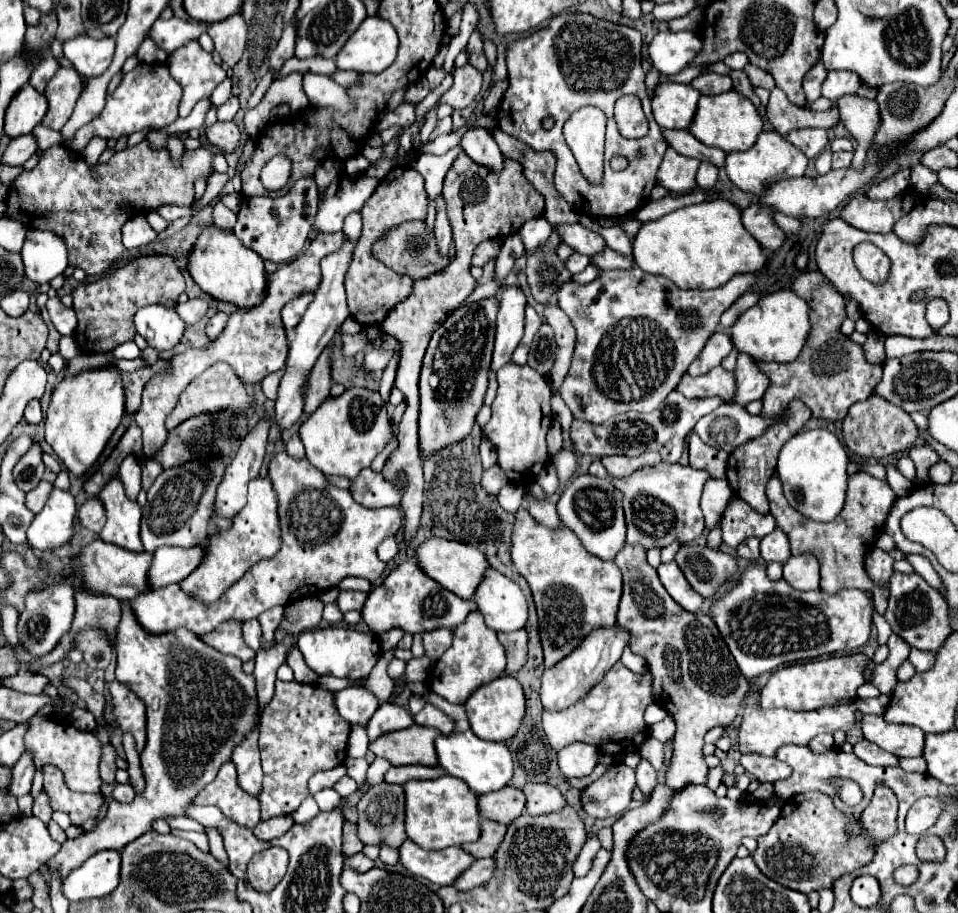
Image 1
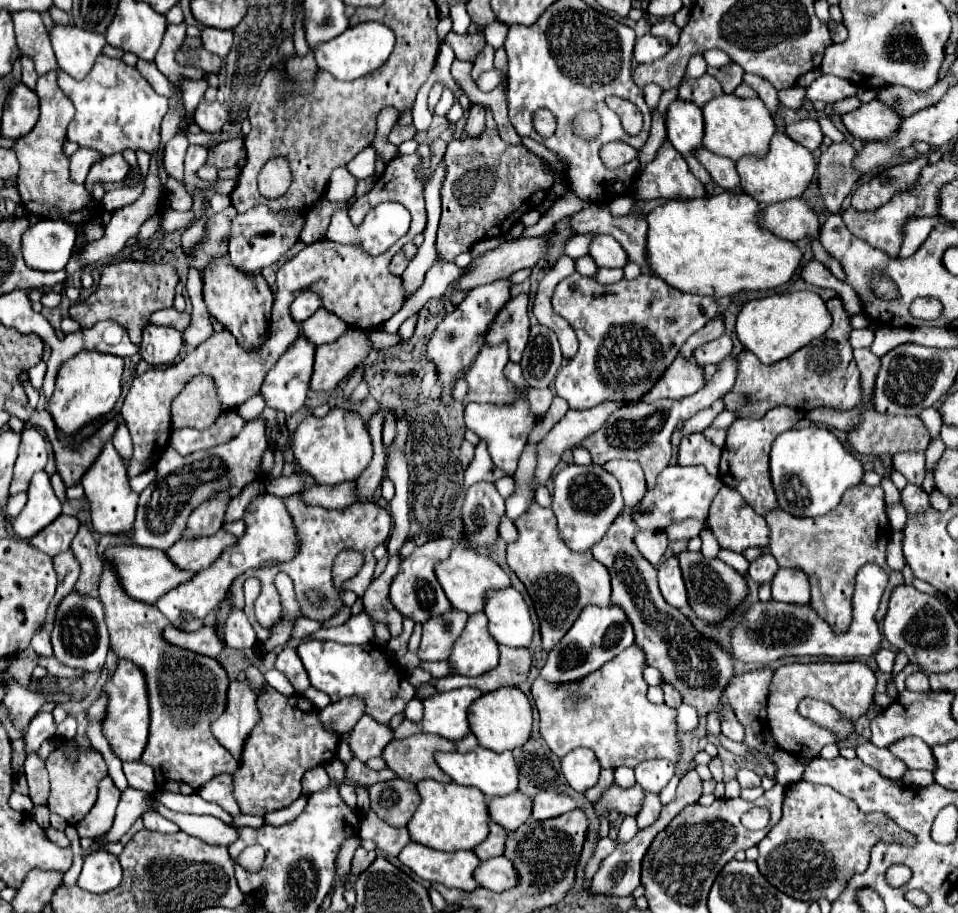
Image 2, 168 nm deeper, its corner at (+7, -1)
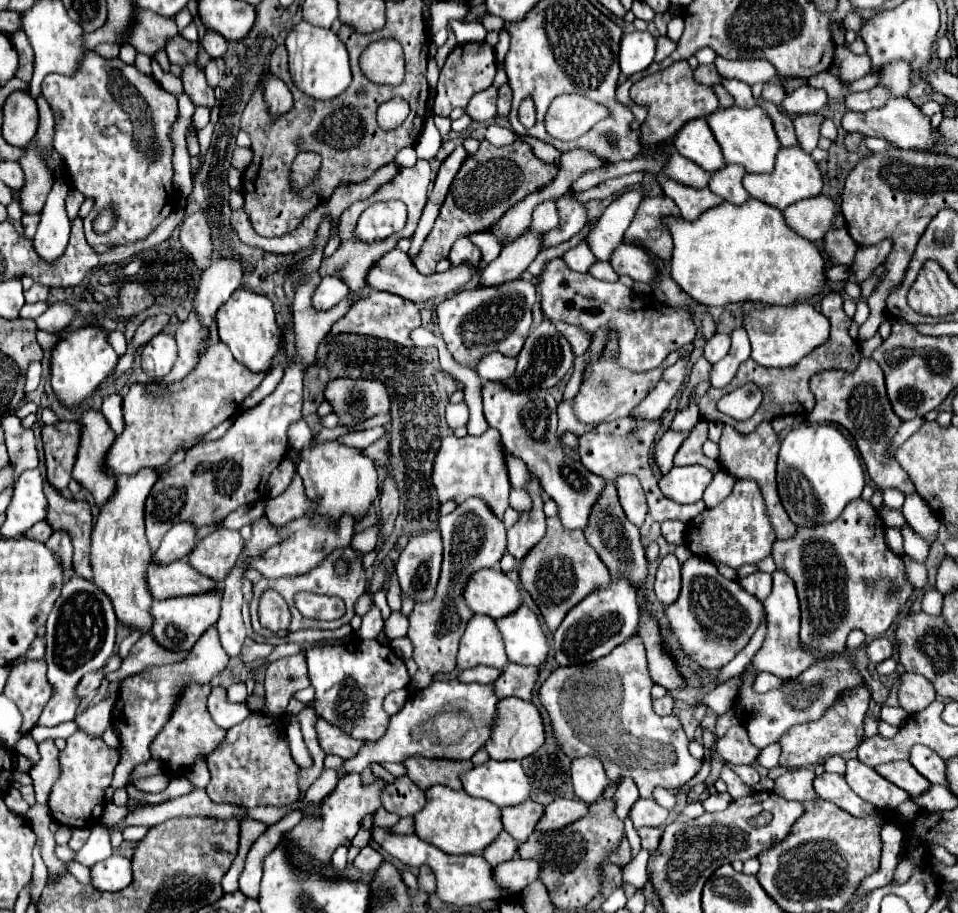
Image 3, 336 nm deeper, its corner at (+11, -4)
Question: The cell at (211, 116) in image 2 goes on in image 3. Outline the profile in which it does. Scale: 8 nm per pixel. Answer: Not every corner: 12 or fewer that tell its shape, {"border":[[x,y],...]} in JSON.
{"border":[[186,66],[184,92],[194,106],[218,104],[202,68]]}

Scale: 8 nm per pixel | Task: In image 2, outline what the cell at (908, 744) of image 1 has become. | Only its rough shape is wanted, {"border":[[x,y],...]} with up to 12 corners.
{"border":[[918,737],[888,747],[910,769],[936,769],[932,749]]}

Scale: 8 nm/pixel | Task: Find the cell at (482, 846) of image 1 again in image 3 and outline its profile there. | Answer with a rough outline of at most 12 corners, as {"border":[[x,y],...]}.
{"border":[[500,832],[482,852],[490,866],[512,860],[518,842]]}

